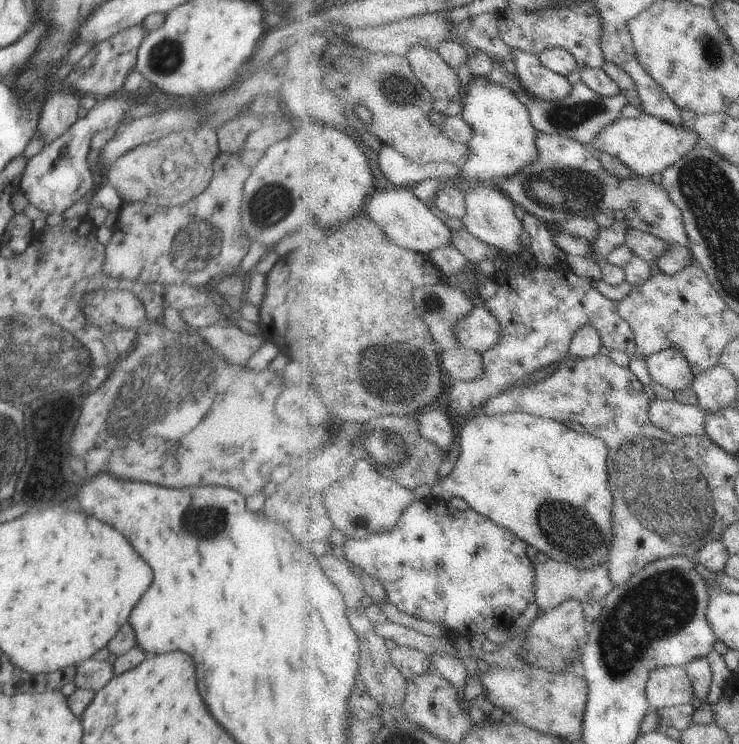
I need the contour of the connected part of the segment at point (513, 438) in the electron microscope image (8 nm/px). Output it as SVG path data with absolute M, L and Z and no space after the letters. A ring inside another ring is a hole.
M523 412L510 413L507 415L486 415L484 413L478 413L475 417L464 421L459 431L461 438L460 457L452 472L432 487L431 492L434 498L450 501L454 496L462 497L471 507L493 518L501 527L513 530L526 540L526 542L537 547L539 551L546 553L551 559L574 563L579 569L589 569L595 567L598 563L610 562L611 548L615 541L613 531L615 498L610 485L611 474L609 458L611 451L609 450L608 443L603 438L591 435L588 432L586 434L579 434L568 428L562 421Z

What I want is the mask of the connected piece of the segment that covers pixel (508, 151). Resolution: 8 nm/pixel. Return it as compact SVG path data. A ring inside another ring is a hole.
M476 75L463 95L462 116L474 127L475 135L470 144L472 154L468 164L462 168L462 183L476 186L477 184L495 184L505 181L510 175L515 175L540 156L540 131L535 127L531 108L504 84L492 82L488 76Z

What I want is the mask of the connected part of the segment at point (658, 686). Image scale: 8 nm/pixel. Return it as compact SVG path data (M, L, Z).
M668 665L651 674L647 693L651 698L652 710L658 712L666 707L694 702L695 683L685 667Z

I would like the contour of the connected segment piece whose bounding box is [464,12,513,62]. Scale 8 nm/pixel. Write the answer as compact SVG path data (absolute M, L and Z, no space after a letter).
M490 12L482 13L471 21L471 27L464 35L464 42L472 46L474 51L485 51L497 59L512 60L510 46L502 40L498 26L498 15Z

